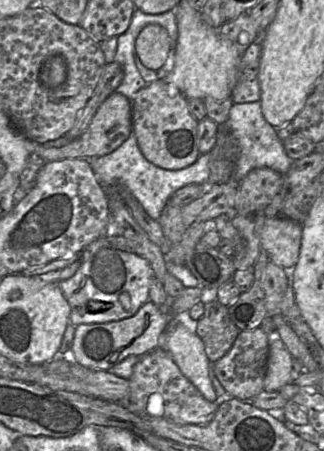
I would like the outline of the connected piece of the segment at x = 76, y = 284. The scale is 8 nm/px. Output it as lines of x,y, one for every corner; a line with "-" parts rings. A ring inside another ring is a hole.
109,211
109,223
104,234
81,251
80,265
75,274
57,283
70,306
70,323
74,326
132,317
149,300
150,286
155,277
149,261
135,253
112,247
107,237
113,235
117,234
-
124,292
131,297
129,309
125,309
119,300

